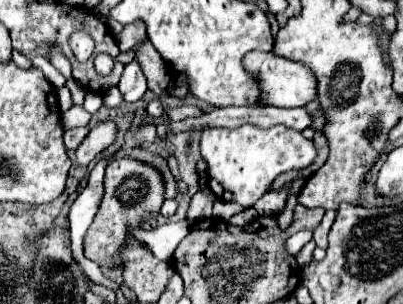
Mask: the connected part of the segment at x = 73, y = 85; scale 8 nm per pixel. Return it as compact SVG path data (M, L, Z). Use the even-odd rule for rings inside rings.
M72 77L66 81L66 87L68 87L70 93L72 93L72 101L74 101L74 105L82 105L82 103L84 103L84 95L86 95L84 87L82 87L76 79L72 79Z

